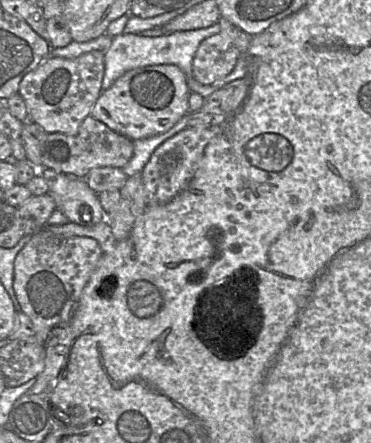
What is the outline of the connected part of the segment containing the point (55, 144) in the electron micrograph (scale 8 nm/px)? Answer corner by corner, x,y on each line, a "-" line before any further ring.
89,115
82,121
76,135
59,132
47,133
41,163
43,168
85,178
94,168
115,167
121,169
131,159
133,151
133,140
111,130
104,123

